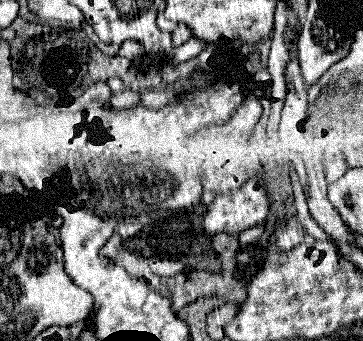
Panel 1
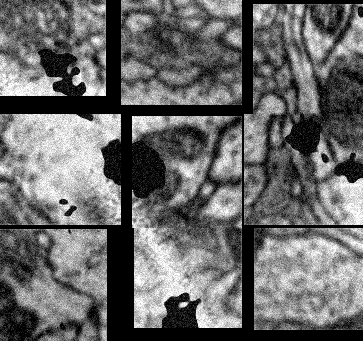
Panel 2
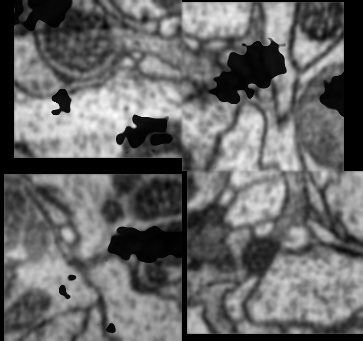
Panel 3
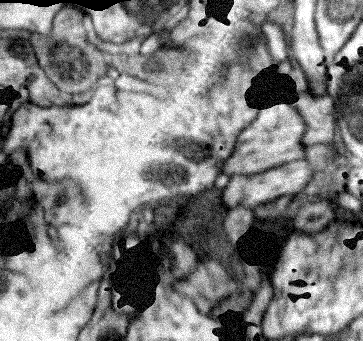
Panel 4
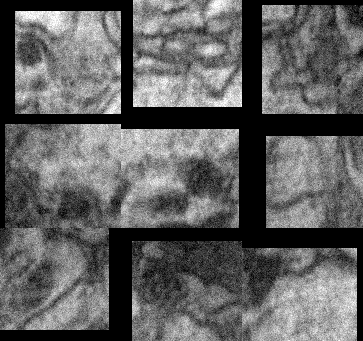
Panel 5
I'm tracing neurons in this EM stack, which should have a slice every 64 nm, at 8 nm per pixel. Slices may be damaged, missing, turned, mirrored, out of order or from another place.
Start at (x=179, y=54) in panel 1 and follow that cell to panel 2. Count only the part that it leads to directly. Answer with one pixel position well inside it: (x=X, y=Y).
(x=215, y=29)

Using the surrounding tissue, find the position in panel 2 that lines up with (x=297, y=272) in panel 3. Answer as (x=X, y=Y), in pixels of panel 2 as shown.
(x=298, y=264)

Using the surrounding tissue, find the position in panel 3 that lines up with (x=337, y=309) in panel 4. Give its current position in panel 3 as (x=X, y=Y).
(x=341, y=302)

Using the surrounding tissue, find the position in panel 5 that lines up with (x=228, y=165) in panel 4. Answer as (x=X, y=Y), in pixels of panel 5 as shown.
(x=224, y=190)

